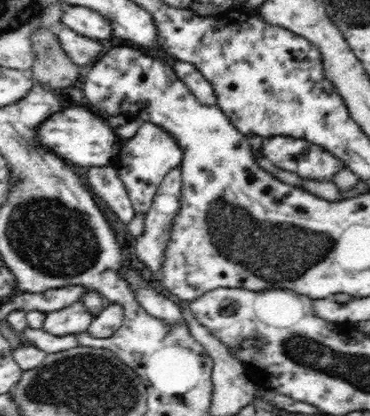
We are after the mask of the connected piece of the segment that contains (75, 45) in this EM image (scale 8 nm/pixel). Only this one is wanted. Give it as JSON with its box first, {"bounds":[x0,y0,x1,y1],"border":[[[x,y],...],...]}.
{"bounds":[57,27,103,66],"border":[[[65,27],[59,31],[57,38],[63,52],[78,66],[93,64],[98,59],[97,57],[101,55],[101,51],[103,51],[101,42],[83,38],[71,28]]]}

